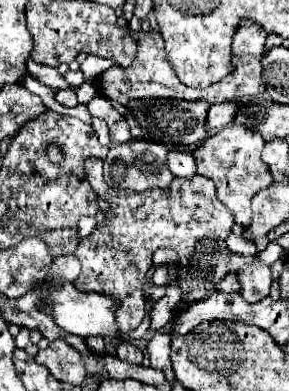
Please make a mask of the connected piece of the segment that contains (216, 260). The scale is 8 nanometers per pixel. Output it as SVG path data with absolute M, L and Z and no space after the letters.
M195 174L193 178L173 178L169 188L149 188L145 192L105 192L105 200L109 202L109 218L103 224L97 224L95 230L87 238L79 238L79 246L75 250L77 260L81 262L83 270L75 280L75 288L81 292L97 292L103 296L113 296L119 302L119 310L115 314L115 322L121 334L135 330L143 316L145 316L145 302L143 302L143 280L147 274L147 266L151 266L151 256L157 248L173 248L179 256L185 258L211 258L211 270L191 272L189 276L207 276L213 272L213 286L225 278L227 262L229 262L229 248L225 246L225 238L231 234L233 216L221 202L215 198L215 186L209 178Z

